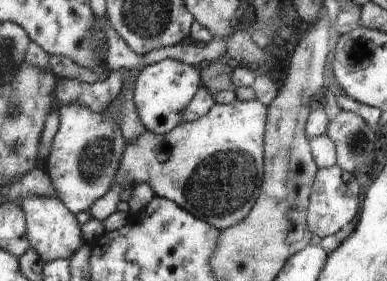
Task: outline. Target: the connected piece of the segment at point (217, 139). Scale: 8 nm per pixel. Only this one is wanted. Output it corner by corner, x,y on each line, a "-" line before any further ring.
236,98
231,104
216,102
202,117
192,122
181,122
168,135
145,131
137,142
127,144
120,170
113,180
113,188
134,188
147,183
155,196
176,202
191,216
220,231
235,226
247,218
247,212
253,208
259,196
263,178
263,134
267,134
265,120
268,120
267,107
261,101
239,101

